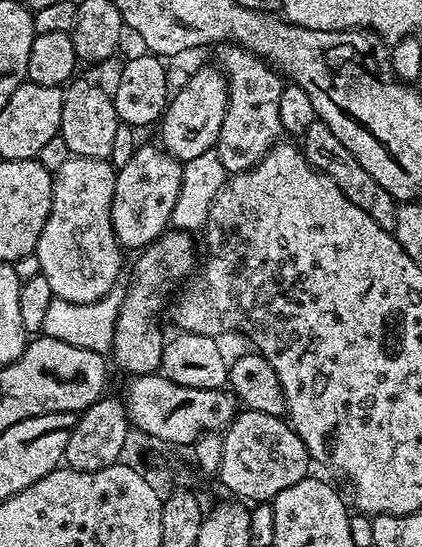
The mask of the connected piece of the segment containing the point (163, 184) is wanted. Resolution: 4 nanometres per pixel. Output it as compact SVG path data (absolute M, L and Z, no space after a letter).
M146 144L143 148L136 149L131 154L130 161L123 168L119 167L117 169L117 188L114 191L113 206L114 232L118 235L118 243L126 250L130 250L130 248L141 250L167 231L168 225L171 223L170 215L180 194L183 161L178 160L165 147L157 147L153 148L152 145Z

